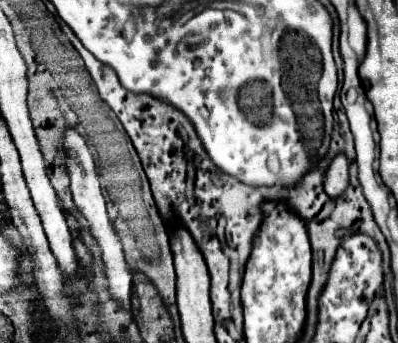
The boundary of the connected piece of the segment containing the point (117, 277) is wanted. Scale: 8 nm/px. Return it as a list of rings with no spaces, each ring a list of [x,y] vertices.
[[[67,129],[67,135],[65,135],[65,149],[69,153],[69,159],[67,159],[67,171],[69,171],[69,177],[71,177],[71,195],[73,195],[73,203],[75,207],[79,209],[79,213],[85,217],[85,221],[89,223],[89,231],[93,235],[93,239],[97,241],[99,249],[101,249],[101,259],[103,259],[103,265],[105,265],[105,277],[109,281],[109,293],[111,293],[111,299],[115,303],[119,303],[119,307],[127,309],[127,305],[131,307],[131,289],[133,289],[133,273],[125,261],[125,253],[123,253],[123,247],[121,247],[121,241],[113,229],[113,223],[107,215],[107,203],[105,203],[105,197],[101,193],[101,187],[99,187],[99,175],[97,175],[97,169],[95,169],[95,163],[93,163],[93,157],[83,141],[83,137],[79,133],[75,133],[75,129]]]

